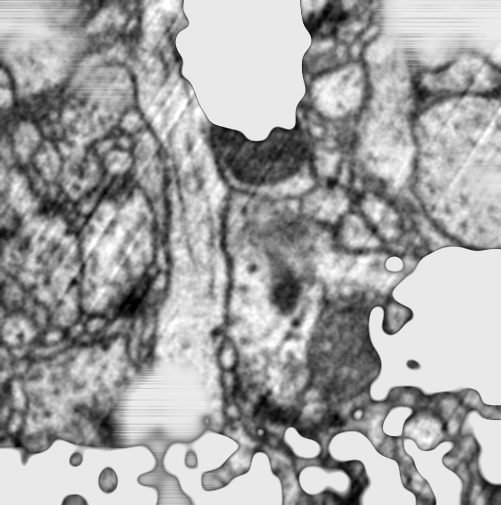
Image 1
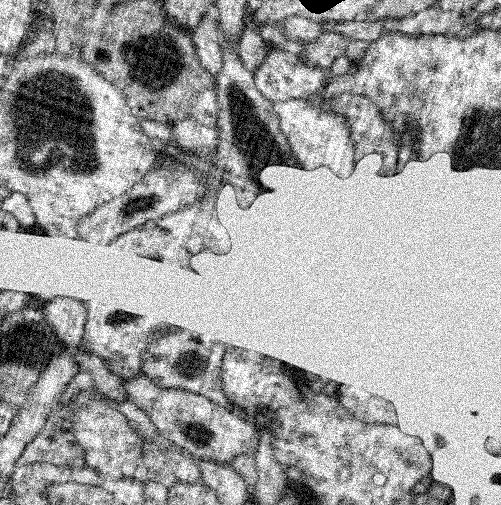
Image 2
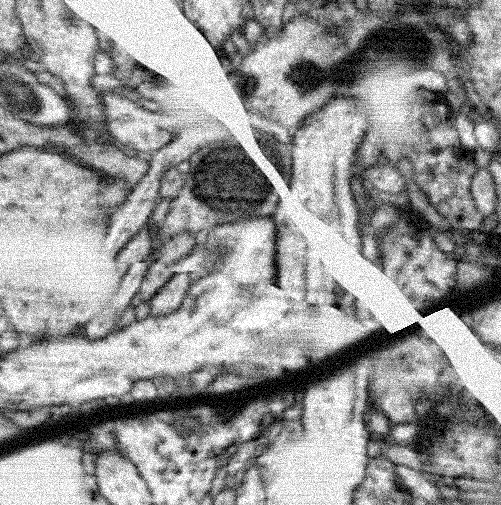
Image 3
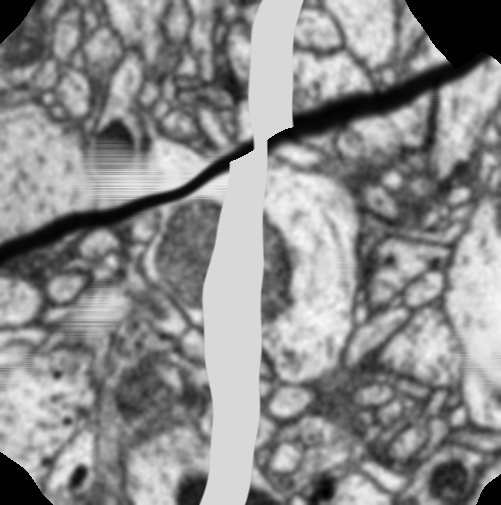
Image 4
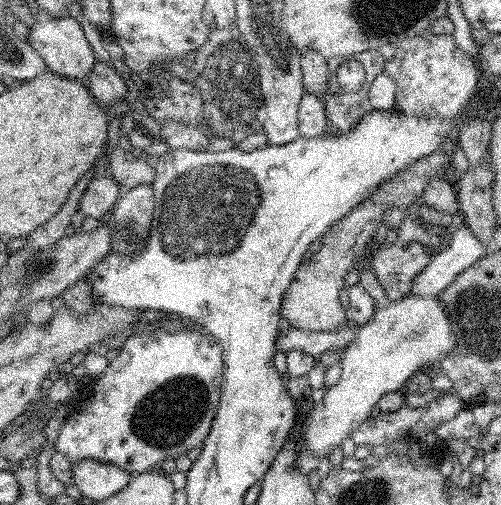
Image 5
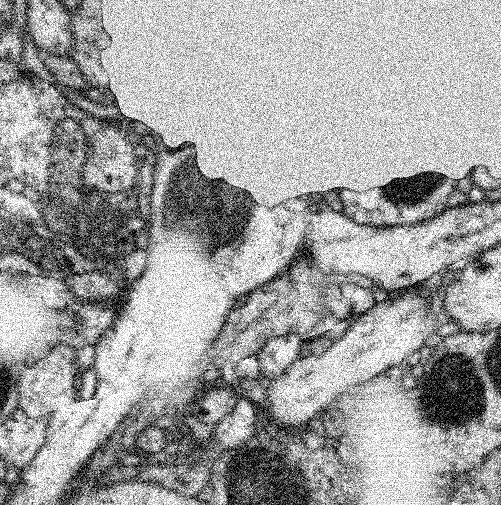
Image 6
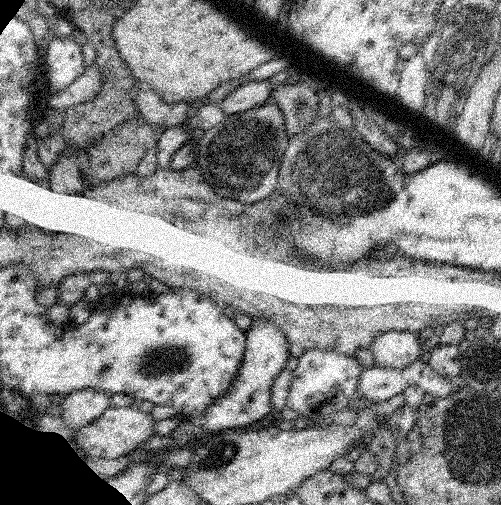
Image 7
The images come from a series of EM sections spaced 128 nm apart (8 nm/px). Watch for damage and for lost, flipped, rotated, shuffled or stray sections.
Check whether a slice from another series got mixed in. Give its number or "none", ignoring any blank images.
2

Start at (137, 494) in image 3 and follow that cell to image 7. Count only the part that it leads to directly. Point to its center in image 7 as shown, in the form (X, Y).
(81, 409)

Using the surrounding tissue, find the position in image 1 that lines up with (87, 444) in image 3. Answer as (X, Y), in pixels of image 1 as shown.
(443, 418)

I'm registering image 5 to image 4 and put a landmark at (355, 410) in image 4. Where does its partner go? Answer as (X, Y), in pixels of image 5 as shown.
(371, 169)

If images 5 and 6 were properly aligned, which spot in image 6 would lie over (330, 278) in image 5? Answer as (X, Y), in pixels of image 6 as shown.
(270, 320)

